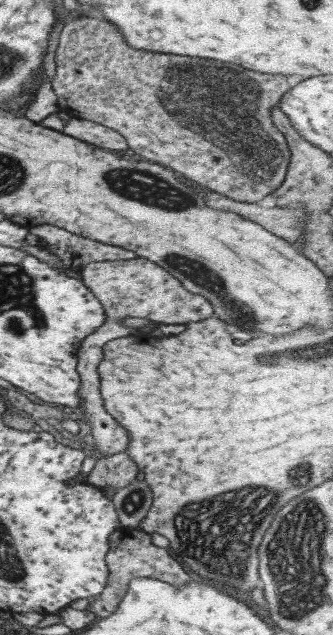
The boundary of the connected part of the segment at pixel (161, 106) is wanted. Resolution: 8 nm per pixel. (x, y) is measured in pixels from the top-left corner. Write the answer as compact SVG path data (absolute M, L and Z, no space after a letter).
M85 16L75 17L67 20L58 36L58 44L53 56L53 80L52 92L56 94L57 109L63 110L70 117L83 120L95 121L97 124L119 133L125 139L127 148L135 154L140 154L143 160L157 163L168 167L180 178L190 185L200 184L211 191L221 193L230 200L241 203L257 203L267 194L272 193L283 182L287 172L290 151L284 137L271 124L270 110L277 106L281 96L287 92L286 78L282 75L269 75L252 72L239 67L235 63L211 60L211 58L197 58L196 56L166 55L151 51L133 50L123 40L121 32L113 28L107 20L93 20Z

